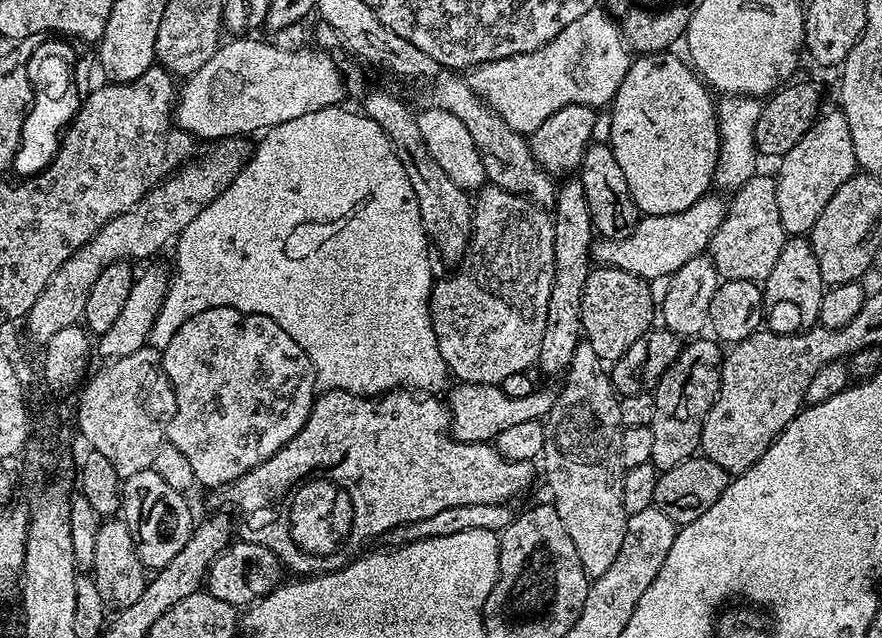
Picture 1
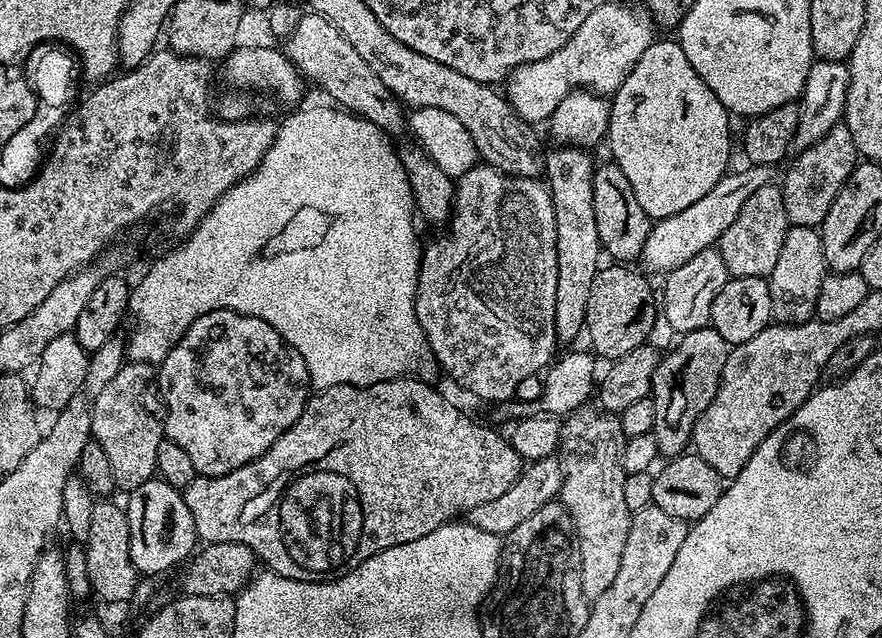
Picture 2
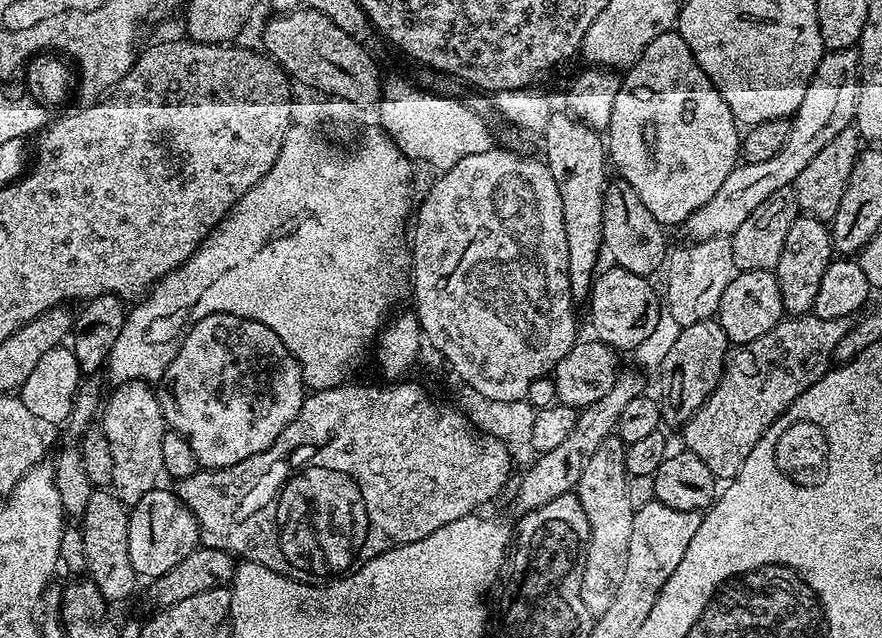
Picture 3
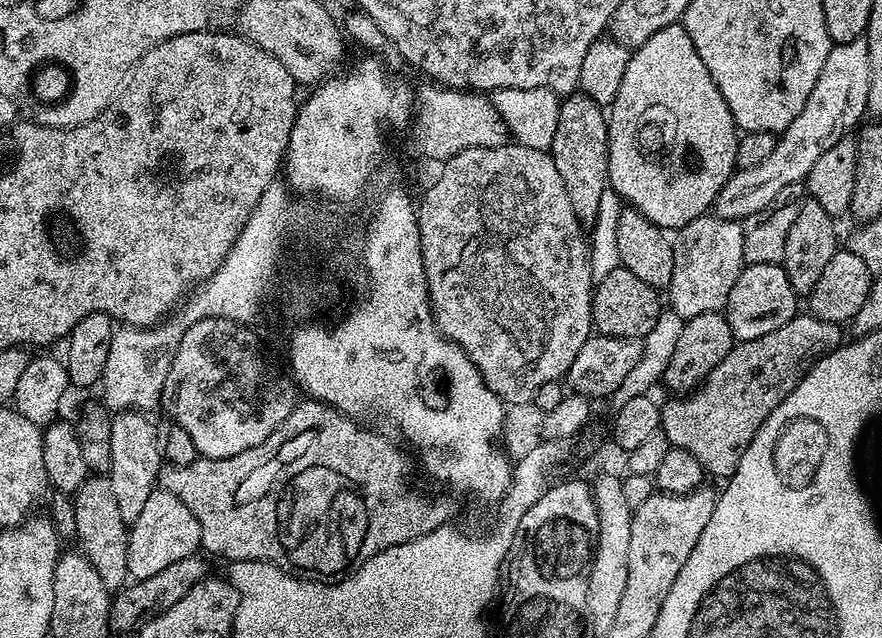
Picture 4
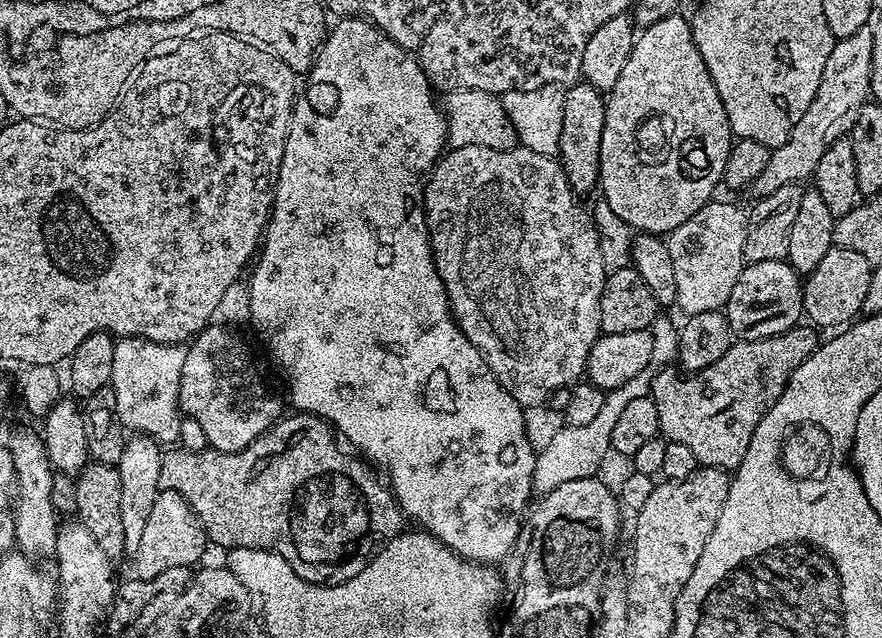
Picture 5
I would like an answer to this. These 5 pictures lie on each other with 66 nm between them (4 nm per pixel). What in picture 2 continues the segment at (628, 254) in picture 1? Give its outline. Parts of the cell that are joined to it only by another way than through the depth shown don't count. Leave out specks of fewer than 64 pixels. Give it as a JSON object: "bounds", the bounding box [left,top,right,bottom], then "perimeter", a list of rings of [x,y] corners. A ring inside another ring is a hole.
{"bounds":[642,166,773,274],"perimeter":[[[744,166],[741,172],[729,171],[709,192],[702,194],[698,202],[686,206],[686,210],[678,210],[678,214],[670,218],[655,221],[642,253],[643,267],[649,273],[667,274],[690,262],[694,254],[702,254],[702,250],[719,245],[722,234],[726,234],[734,218],[738,218],[738,210],[746,206],[746,198],[750,198],[758,186],[766,186],[773,179],[772,172],[768,166]]]}

